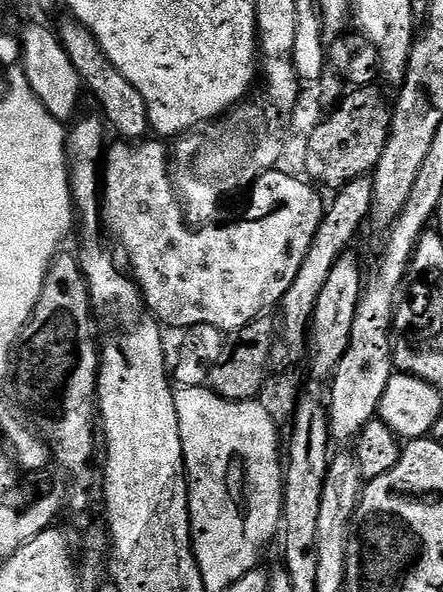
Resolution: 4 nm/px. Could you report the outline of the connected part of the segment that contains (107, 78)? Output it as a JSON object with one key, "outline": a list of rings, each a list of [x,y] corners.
{"outline":[[[73,18],[65,19],[59,22],[58,28],[56,27],[56,35],[64,46],[64,54],[72,58],[72,66],[76,66],[76,74],[80,74],[85,91],[89,95],[90,92],[94,95],[95,102],[102,107],[101,115],[105,123],[111,129],[114,127],[122,135],[119,137],[123,141],[141,141],[151,131],[151,127],[148,106],[144,106],[144,98],[140,98],[140,90],[136,90],[136,86],[132,86],[132,82],[128,82],[128,78],[124,78],[124,74],[120,74],[120,70],[112,66],[108,54],[104,54],[100,42],[96,42],[88,26]]]}

